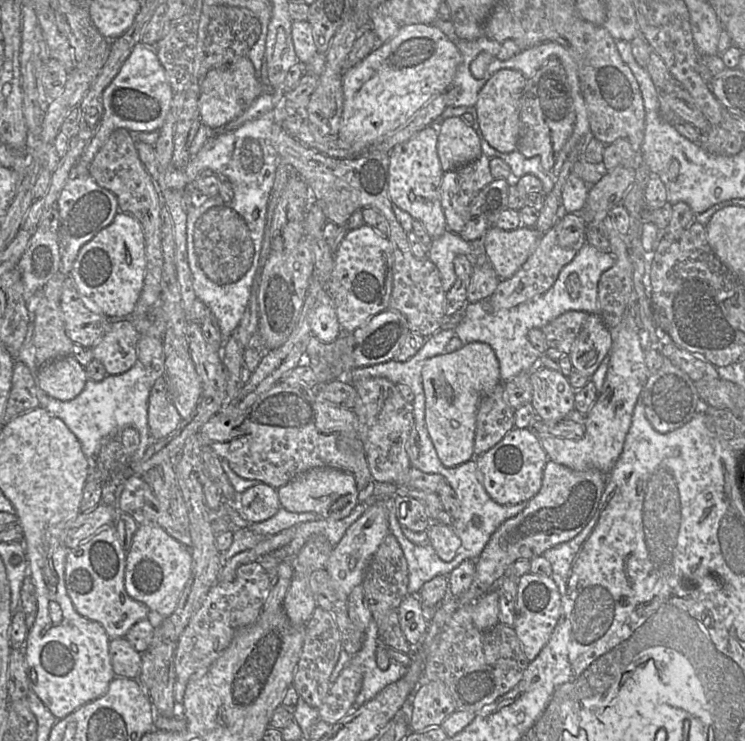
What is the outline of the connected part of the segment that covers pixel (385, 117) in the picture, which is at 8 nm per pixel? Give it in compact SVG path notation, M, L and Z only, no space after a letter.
M404 24L392 39L377 46L345 74L343 112L337 135L350 146L354 155L368 152L374 143L404 127L427 102L451 87L460 62L461 54L456 45L435 25Z

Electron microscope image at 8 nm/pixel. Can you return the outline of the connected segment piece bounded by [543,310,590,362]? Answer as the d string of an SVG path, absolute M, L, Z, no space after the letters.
M567 311L544 326L543 332L548 345L545 354L557 362L562 356L569 355L589 315L584 311Z

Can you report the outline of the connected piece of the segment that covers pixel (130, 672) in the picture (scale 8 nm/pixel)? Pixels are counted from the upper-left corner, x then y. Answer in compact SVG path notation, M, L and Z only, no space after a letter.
M125 638L111 639L109 655L115 676L137 679L141 672L141 653Z

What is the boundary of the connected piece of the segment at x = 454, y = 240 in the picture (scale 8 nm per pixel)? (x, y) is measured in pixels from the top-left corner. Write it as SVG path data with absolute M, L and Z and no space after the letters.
M446 230L441 236L433 238L427 249L427 259L438 268L445 292L451 289L457 279L454 259L458 255L465 255L473 261L474 249L470 242L463 240L458 233L449 230Z

